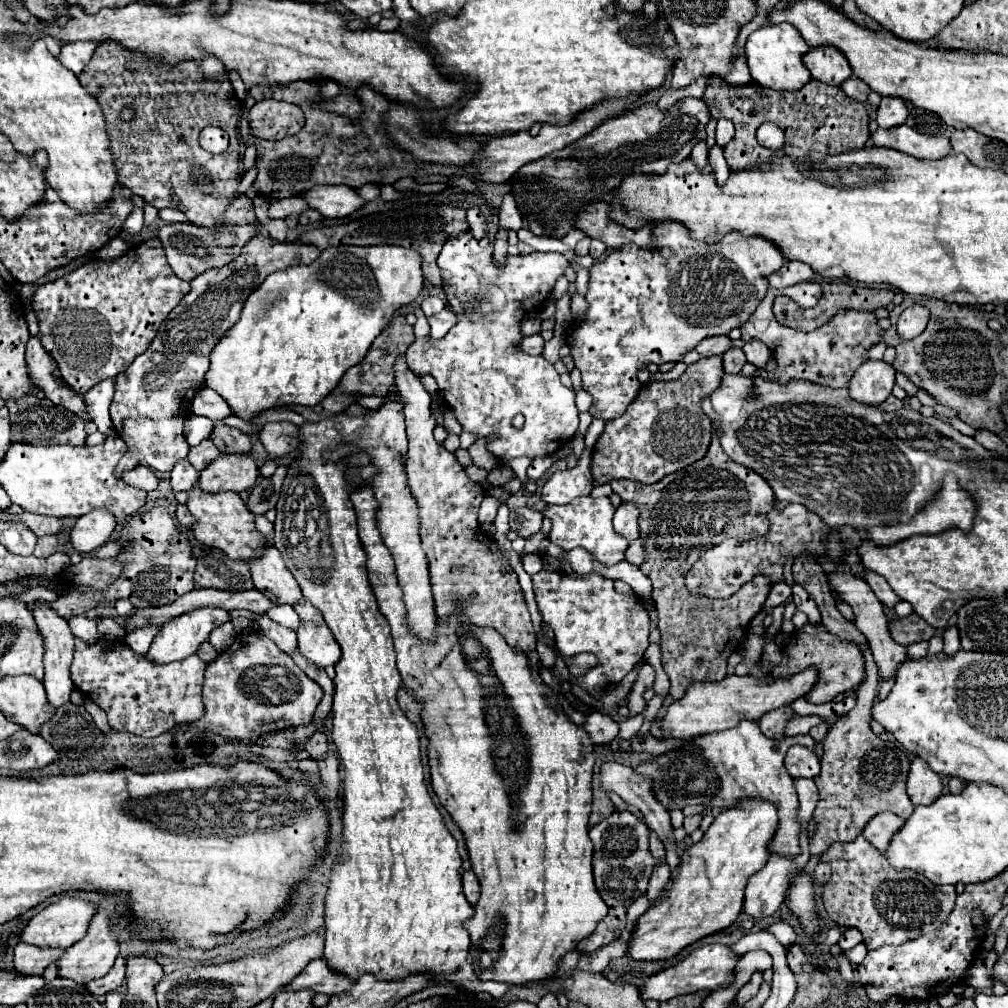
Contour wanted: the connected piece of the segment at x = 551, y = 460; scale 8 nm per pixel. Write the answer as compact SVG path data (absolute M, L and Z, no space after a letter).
M556 454L539 457L532 461L527 469L527 476L529 479L538 480L541 478L547 469L551 467L558 460Z

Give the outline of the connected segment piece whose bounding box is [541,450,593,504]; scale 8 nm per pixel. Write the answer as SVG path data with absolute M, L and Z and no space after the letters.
M585 450L575 468L555 472L545 482L541 488L541 500L547 504L567 504L577 496L587 496L591 488L591 452Z

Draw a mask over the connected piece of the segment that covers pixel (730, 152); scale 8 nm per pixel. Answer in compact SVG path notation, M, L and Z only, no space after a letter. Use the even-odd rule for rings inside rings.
M717 76L711 78L707 92L703 100L709 107L710 114L715 119L725 118L735 124L735 136L733 140L723 148L725 160L731 166L731 170L749 170L749 168L761 168L777 158L791 158L791 160L803 160L811 154L813 162L823 162L827 156L851 152L857 148L865 148L869 140L869 118L867 110L861 102L851 100L847 94L843 94L841 88L809 80L801 90L789 92L789 90L773 90L759 84L747 84L747 86L731 86ZM763 122L773 122L783 128L785 132L785 146L779 150L779 154L773 154L771 150L763 148L755 140L755 130Z

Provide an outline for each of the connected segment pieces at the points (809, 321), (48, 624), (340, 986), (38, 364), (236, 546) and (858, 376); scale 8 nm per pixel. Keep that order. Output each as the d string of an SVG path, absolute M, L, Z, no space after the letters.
M825 282L823 286L823 294L817 302L817 306L801 310L799 314L791 314L785 308L785 314L781 314L781 324L789 326L789 328L797 328L803 332L811 332L823 324L827 324L837 312L841 310L861 310L861 312L873 312L877 308L887 308L893 300L893 290L891 288L869 288L869 286L851 286L851 284L833 284L833 282Z
M33 600L29 602L31 606L31 612L35 614L35 622L37 622L37 628L41 630L41 636L45 640L45 692L47 692L47 700L51 702L51 706L59 708L59 706L65 706L69 704L71 700L71 692L73 692L73 682L69 678L69 666L71 666L71 660L73 660L73 634L69 630L69 624L65 618L61 618L49 602L45 600Z
M313 960L309 962L303 972L293 978L291 984L287 984L291 990L301 990L301 988L313 988L319 994L341 994L345 990L349 990L349 986L353 986L353 978L331 970L331 966L327 966L327 962L321 960Z
M31 336L27 342L27 366L29 366L29 376L33 384L41 388L49 400L69 408L75 414L85 412L83 396L75 394L73 390L69 390L69 386L61 382L57 364L41 346L39 336Z
M199 484L193 486L193 490L187 492L189 500L187 500L187 508L193 514L193 518L197 520L193 524L193 536L203 542L205 546L213 546L213 548L221 548L229 558L235 560L251 560L257 554L261 554L261 548L265 546L265 536L261 536L255 530L255 516L247 510L245 502L239 498L239 494L235 492L217 492L217 494L209 494L199 490Z
M865 360L849 382L849 396L863 404L879 406L895 386L895 370L883 360Z

